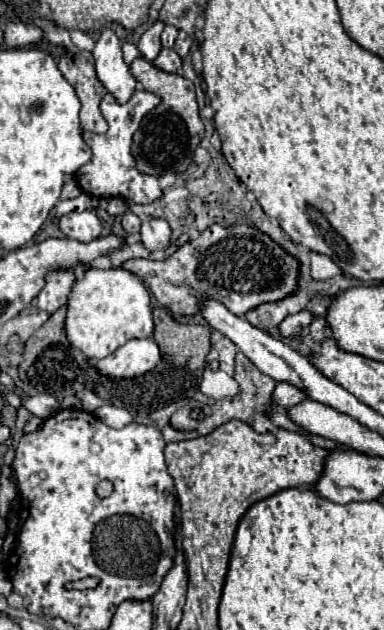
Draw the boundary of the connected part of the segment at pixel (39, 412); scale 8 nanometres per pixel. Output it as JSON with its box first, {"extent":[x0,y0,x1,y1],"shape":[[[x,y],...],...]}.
{"extent":[23,395,61,419],"shape":[[[35,395],[35,397],[29,397],[23,405],[33,415],[37,415],[41,419],[47,419],[49,415],[55,415],[57,411],[61,411],[61,403],[55,397],[51,397],[51,395]]]}

